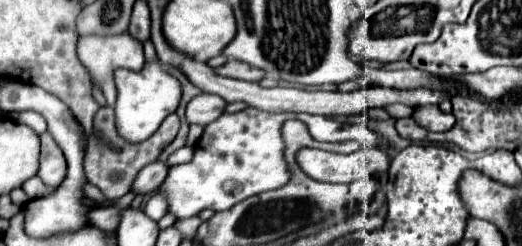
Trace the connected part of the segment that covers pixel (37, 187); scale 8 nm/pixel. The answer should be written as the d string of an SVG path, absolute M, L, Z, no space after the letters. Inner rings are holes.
M33 176L33 178L29 178L27 182L23 182L23 186L21 186L25 192L27 192L27 196L33 200L33 198L41 198L41 196L47 196L47 194L51 194L53 190L51 188L47 188L37 176Z

